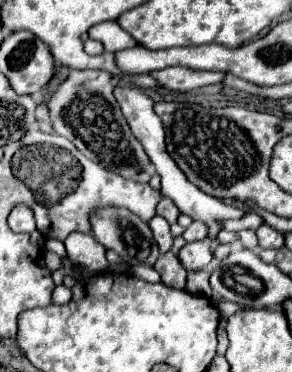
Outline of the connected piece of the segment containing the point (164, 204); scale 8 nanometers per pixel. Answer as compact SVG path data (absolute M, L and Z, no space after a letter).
M161 198L161 202L157 204L157 214L159 214L159 216L163 216L169 224L175 224L181 212L177 210L177 206L175 206L169 198Z

